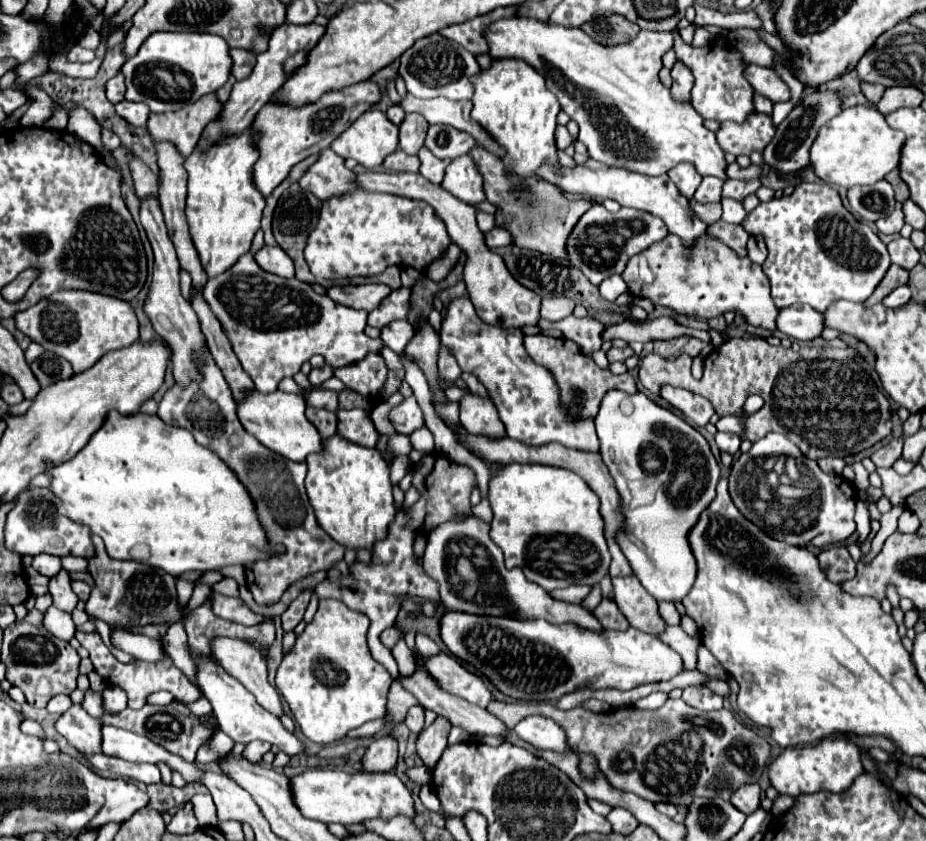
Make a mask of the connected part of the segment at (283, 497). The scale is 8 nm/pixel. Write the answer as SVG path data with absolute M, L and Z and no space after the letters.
M206 347L202 349L202 365L198 371L202 375L200 383L192 381L186 387L174 385L164 393L158 415L168 425L188 429L194 435L196 443L208 447L232 471L236 471L236 477L248 489L248 495L256 505L260 525L264 525L264 533L268 533L268 545L284 545L284 553L272 553L272 557L264 561L246 565L246 581L254 601L258 605L274 605L290 583L320 569L326 571L336 561L340 561L344 547L332 541L332 537L328 537L328 533L320 529L314 517L314 509L308 503L304 489L306 461L288 461L260 445L260 441L244 431L236 415L232 391L228 389L224 375L220 373Z

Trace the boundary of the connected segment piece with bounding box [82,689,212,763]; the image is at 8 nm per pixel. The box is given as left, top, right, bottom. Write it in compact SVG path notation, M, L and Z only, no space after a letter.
M88 689L82 707L84 707L90 715L100 717L100 719L104 721L104 725L114 725L114 727L122 727L122 729L128 729L128 731L132 731L132 733L144 735L144 737L156 741L158 745L162 745L164 749L168 749L170 753L184 757L184 759L190 761L190 763L196 759L196 751L204 745L204 741L212 737L212 727L210 727L210 725L202 725L200 717L196 717L194 713L188 713L190 709L188 709L184 703L180 703L180 701L174 701L174 703L164 705L164 707L160 707L160 705L144 705L144 707L138 709L138 711L126 709L126 711L122 711L122 713L118 713L118 715L108 715L108 713L104 713L104 709L102 709L102 695Z

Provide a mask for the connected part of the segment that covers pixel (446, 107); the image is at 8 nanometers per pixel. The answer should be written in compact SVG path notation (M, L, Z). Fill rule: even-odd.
M408 95L406 99L402 99L400 103L404 107L406 113L420 113L424 115L430 123L444 123L444 125L452 125L464 133L470 133L476 141L476 145L482 145L488 149L488 153L494 153L496 157L504 157L504 149L500 149L496 145L496 141L492 141L492 137L488 137L488 133L484 133L484 127L476 125L476 121L472 121L470 117L470 101L450 101L446 97L436 97L436 99L416 99L412 95Z

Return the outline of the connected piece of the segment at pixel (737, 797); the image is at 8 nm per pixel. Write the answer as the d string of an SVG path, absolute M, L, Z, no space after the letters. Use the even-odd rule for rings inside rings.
M758 783L742 785L740 789L736 789L736 793L732 793L732 799L730 801L744 815L754 813L760 807L760 787L758 787Z

